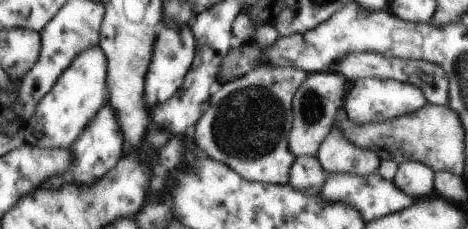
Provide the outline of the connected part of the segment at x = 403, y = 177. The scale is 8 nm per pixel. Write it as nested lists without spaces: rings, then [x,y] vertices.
[[[408,159],[399,164],[393,183],[418,200],[432,194],[435,172],[427,164]]]

